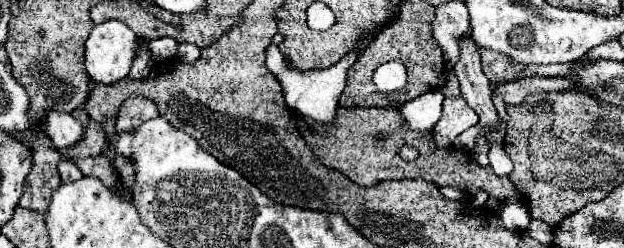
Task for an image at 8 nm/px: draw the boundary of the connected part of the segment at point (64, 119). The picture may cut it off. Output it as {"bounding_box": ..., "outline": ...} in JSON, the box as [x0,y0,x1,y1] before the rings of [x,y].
{"bounding_box":[42,112,84,148],"outline":[[[50,112],[48,116],[44,116],[42,130],[52,138],[54,146],[60,148],[74,146],[84,138],[84,126],[70,114],[60,112]]]}

